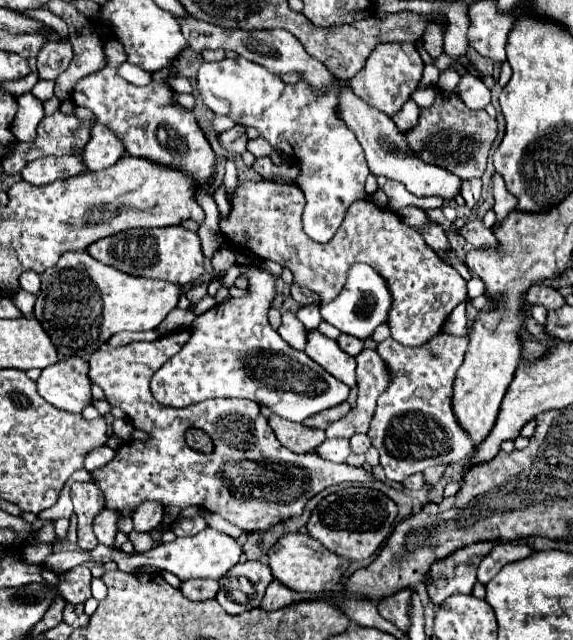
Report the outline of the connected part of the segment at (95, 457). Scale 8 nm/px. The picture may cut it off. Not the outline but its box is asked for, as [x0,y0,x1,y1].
[84,445,114,471]

